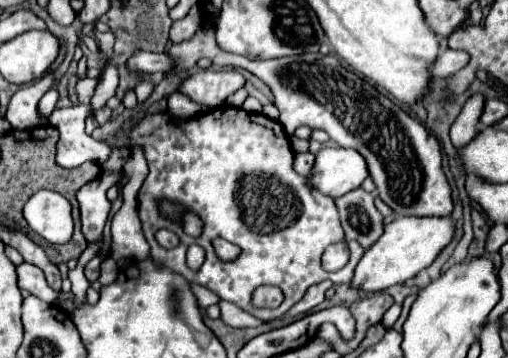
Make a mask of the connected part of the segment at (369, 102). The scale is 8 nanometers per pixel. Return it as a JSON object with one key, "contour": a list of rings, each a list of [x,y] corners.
{"contour":[[[203,23],[191,39],[177,43],[175,47],[171,47],[169,53],[173,55],[173,59],[177,59],[177,71],[191,69],[191,67],[197,65],[199,59],[209,57],[213,61],[213,65],[241,67],[241,69],[247,69],[249,73],[253,73],[255,77],[259,77],[273,91],[275,105],[281,113],[279,123],[285,127],[285,131],[289,135],[293,135],[293,131],[299,125],[309,125],[311,129],[323,129],[337,145],[357,149],[367,159],[369,173],[371,173],[371,177],[377,185],[379,197],[399,217],[405,217],[405,215],[415,215],[415,217],[427,217],[427,215],[429,217],[445,217],[445,215],[451,215],[451,211],[453,211],[451,185],[449,185],[449,181],[443,173],[443,155],[441,155],[439,141],[433,135],[429,135],[427,129],[417,119],[407,115],[389,97],[379,93],[369,81],[365,81],[363,77],[347,71],[337,57],[333,57],[333,55],[323,57],[321,53],[305,53],[305,55],[267,59],[267,61],[247,59],[247,57],[241,57],[241,55],[235,55],[235,53],[227,53],[217,45],[215,23],[211,27],[205,27],[205,23]]]}

